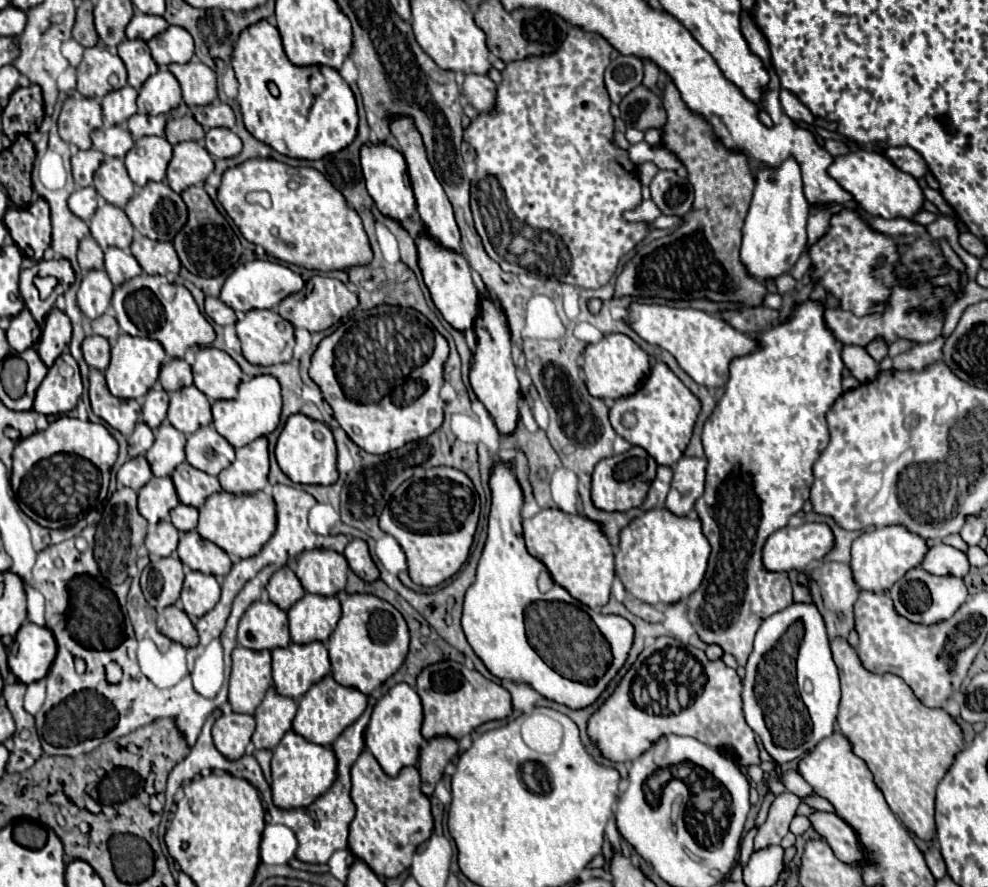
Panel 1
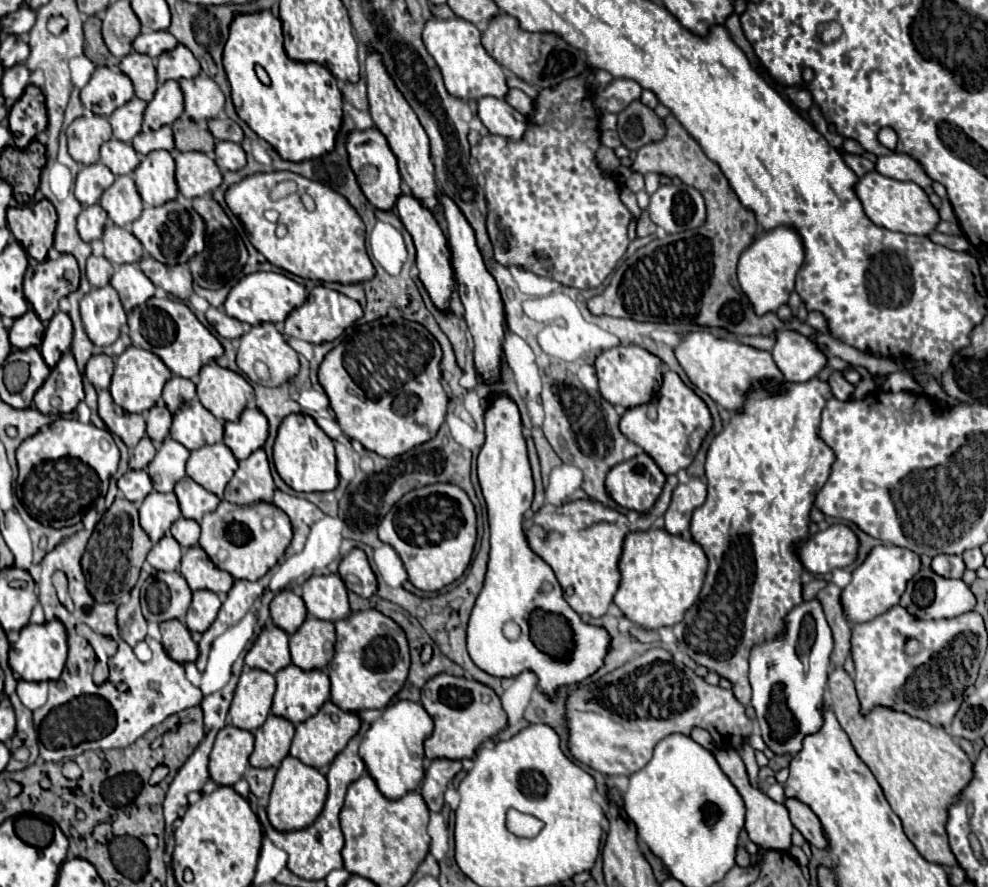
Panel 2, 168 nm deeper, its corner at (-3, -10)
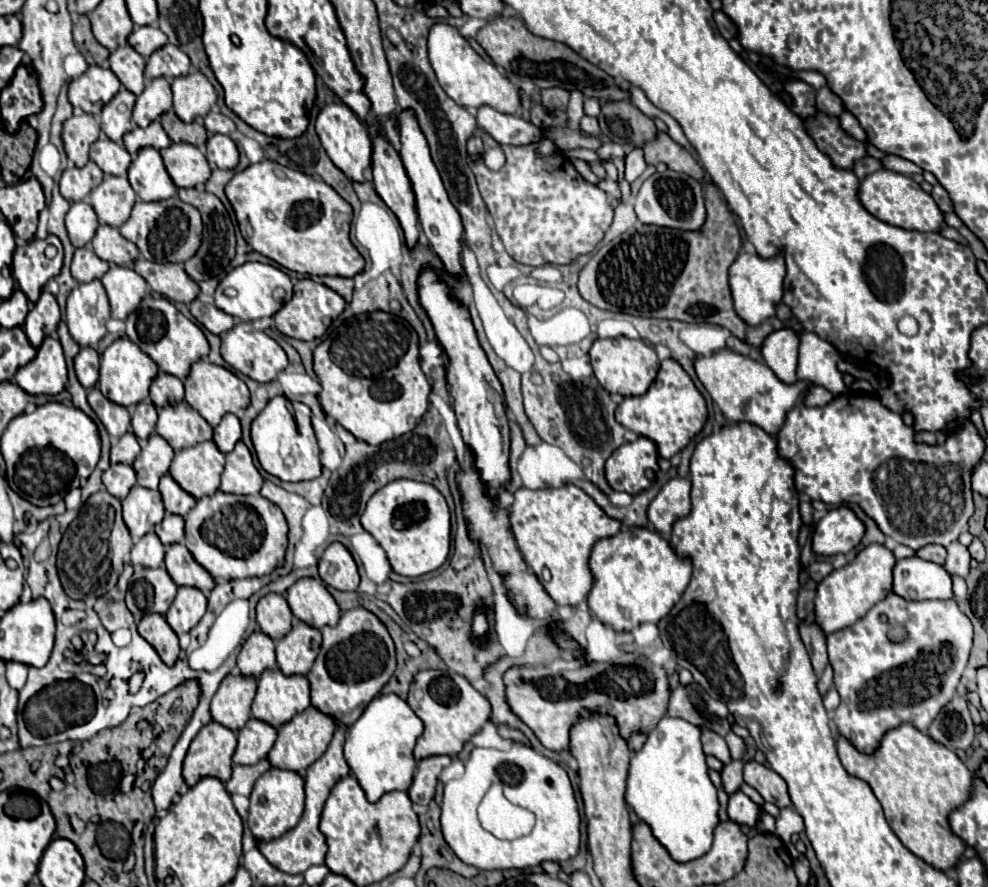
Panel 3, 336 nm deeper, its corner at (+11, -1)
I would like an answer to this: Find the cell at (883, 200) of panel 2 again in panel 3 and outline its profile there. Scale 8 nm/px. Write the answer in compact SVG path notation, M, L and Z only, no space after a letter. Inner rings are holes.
M880 169L860 181L858 197L864 209L884 223L914 231L938 231L942 225L942 211L938 209L934 199L926 191L922 191L922 187L908 175Z

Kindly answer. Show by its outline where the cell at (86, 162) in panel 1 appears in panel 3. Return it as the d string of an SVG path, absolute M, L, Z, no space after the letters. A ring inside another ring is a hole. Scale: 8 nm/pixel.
M88 161L84 167L68 167L60 177L60 193L70 203L82 201L96 185L100 185L102 177L104 173L94 161Z

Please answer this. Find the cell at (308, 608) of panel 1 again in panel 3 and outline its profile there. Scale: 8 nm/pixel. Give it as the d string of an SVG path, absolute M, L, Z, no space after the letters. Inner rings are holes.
M294 619L290 633L276 639L274 643L280 671L284 675L306 675L320 651L322 633L316 627Z

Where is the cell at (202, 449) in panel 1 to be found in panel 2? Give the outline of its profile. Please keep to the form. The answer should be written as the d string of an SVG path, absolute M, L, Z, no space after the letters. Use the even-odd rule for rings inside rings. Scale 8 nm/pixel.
M222 442L190 452L190 458L186 462L186 474L218 498L222 498L224 488L234 476L236 468L238 460Z

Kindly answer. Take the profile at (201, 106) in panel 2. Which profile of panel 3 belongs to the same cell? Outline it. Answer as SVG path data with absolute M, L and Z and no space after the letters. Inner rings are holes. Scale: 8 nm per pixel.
M192 69L188 75L174 77L172 91L174 111L186 123L194 121L194 117L204 117L216 103L216 91L212 83L198 69Z

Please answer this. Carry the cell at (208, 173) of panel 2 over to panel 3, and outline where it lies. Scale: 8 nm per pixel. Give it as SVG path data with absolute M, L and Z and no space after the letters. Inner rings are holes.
M172 143L170 147L160 149L160 155L176 187L196 187L210 177L210 165L196 145Z

